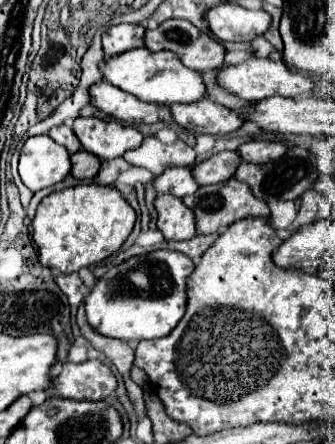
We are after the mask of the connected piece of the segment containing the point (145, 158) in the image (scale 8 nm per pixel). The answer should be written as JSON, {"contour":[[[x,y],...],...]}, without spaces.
{"contour":[[[146,137],[138,149],[124,153],[124,159],[134,167],[144,167],[144,169],[152,171],[152,175],[158,177],[166,167],[194,165],[196,151],[180,139],[170,145],[164,145],[156,137]]]}

